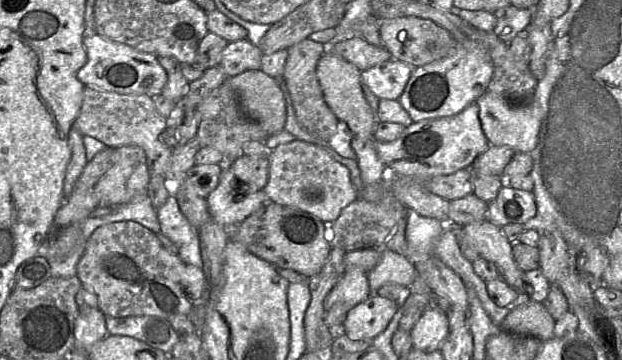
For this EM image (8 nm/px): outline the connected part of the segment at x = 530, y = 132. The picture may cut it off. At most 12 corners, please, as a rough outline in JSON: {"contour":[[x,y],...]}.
{"contour":[[487,90],[476,103],[489,145],[533,151],[542,122],[534,95],[515,105]]}

